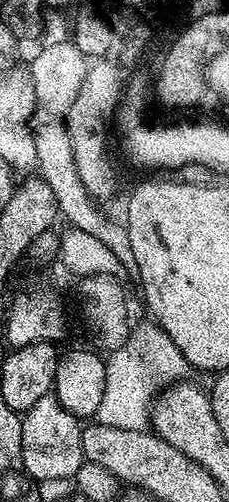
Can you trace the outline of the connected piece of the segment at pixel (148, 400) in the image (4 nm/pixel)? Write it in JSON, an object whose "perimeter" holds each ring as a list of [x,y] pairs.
{"perimeter":[[[135,324],[127,341],[106,357],[105,386],[99,399],[98,423],[121,430],[144,431],[151,424],[153,401],[164,386],[182,381],[189,365],[177,350],[173,338],[165,334],[160,324]]]}

